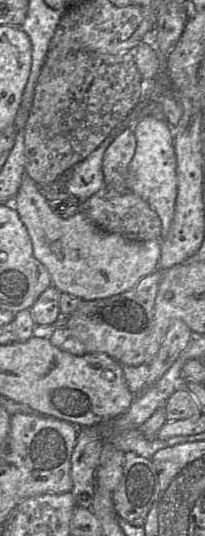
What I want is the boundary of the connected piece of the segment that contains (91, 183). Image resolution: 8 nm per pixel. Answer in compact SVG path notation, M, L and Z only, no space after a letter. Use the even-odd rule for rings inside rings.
M108 136L87 158L71 169L66 191L78 198L81 204L97 193L104 185L103 157L114 138Z

